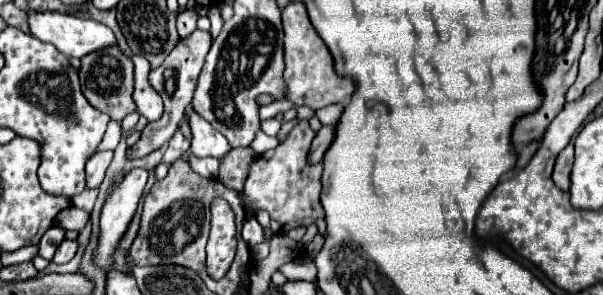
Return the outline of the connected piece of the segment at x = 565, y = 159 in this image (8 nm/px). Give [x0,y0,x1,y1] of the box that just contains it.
[553,144,573,192]

